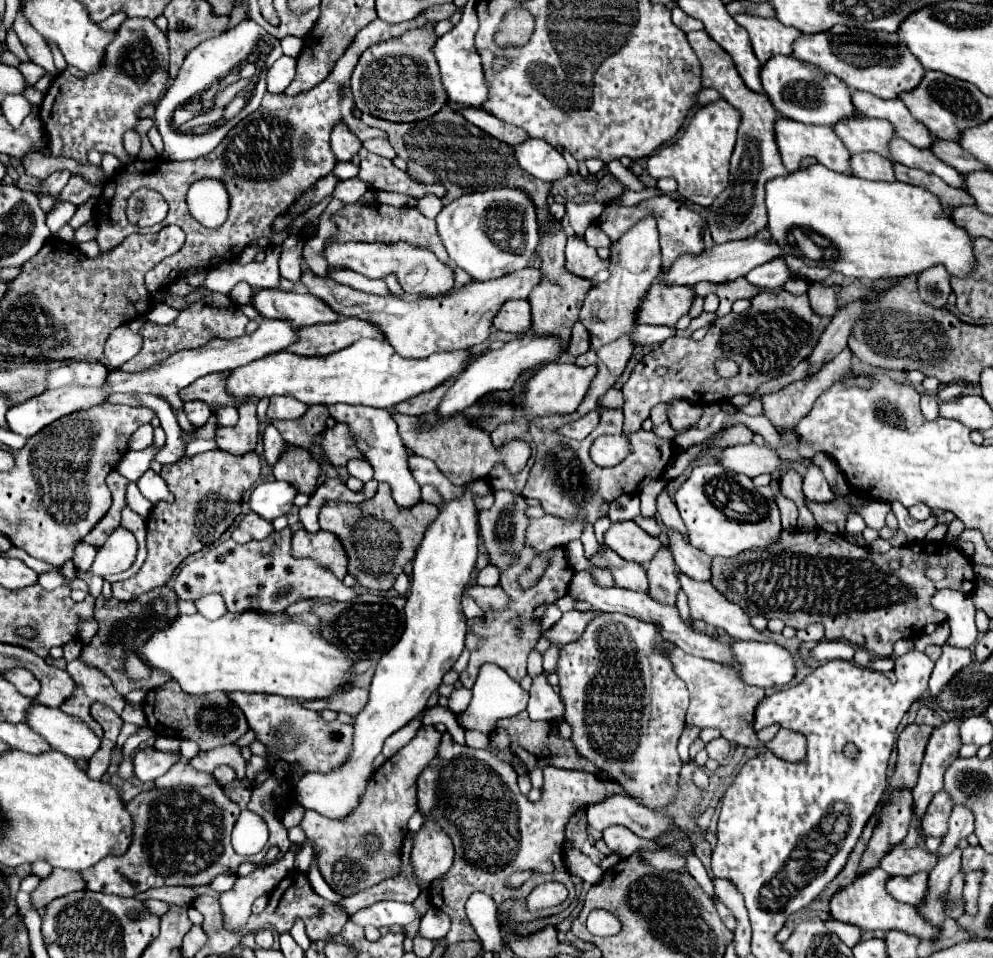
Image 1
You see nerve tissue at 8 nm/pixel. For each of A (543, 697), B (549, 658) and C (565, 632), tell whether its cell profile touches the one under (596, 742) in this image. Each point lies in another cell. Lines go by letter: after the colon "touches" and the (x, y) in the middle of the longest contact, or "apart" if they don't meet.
A: touches (562, 703)
B: touches (558, 659)
C: touches (582, 632)

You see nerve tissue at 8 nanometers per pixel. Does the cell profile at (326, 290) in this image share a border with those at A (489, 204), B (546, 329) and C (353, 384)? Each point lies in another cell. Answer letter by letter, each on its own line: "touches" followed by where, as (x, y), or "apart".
A: touches (502, 276)
B: touches (538, 284)
C: touches (421, 356)

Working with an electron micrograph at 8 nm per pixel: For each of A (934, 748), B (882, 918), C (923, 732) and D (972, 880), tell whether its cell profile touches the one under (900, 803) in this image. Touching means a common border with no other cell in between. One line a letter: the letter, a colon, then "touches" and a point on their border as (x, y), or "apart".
A: touches (912, 803)
B: touches (867, 870)
C: touches (899, 788)
D: apart

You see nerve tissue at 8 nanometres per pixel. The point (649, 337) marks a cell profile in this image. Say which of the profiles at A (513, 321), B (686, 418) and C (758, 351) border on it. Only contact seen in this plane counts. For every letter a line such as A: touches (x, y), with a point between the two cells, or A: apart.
A: apart
B: apart
C: touches (663, 341)

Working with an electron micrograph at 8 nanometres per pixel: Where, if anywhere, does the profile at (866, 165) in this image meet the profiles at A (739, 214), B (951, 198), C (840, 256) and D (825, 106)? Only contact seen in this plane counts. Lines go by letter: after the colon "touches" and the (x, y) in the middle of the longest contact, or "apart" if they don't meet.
A: apart
B: touches (893, 170)
C: touches (871, 179)
D: apart

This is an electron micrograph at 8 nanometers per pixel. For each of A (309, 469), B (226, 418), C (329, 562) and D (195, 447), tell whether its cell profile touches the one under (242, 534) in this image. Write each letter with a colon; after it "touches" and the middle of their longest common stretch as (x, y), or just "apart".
A: apart
B: apart
C: apart
D: apart

